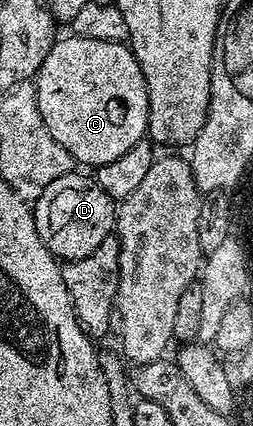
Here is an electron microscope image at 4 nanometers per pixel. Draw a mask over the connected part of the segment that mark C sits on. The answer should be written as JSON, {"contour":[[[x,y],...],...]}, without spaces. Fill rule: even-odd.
{"contour":[[[59,37],[36,75],[40,116],[75,163],[97,168],[124,156],[148,134],[148,84],[126,42]]]}

